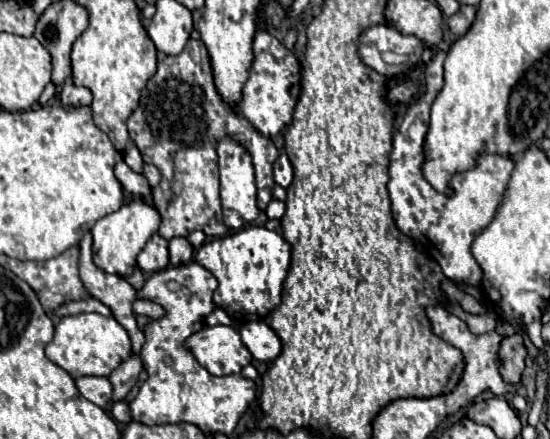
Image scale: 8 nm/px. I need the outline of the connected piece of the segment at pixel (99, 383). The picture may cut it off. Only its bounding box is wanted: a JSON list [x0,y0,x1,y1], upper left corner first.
[76,376,112,406]

